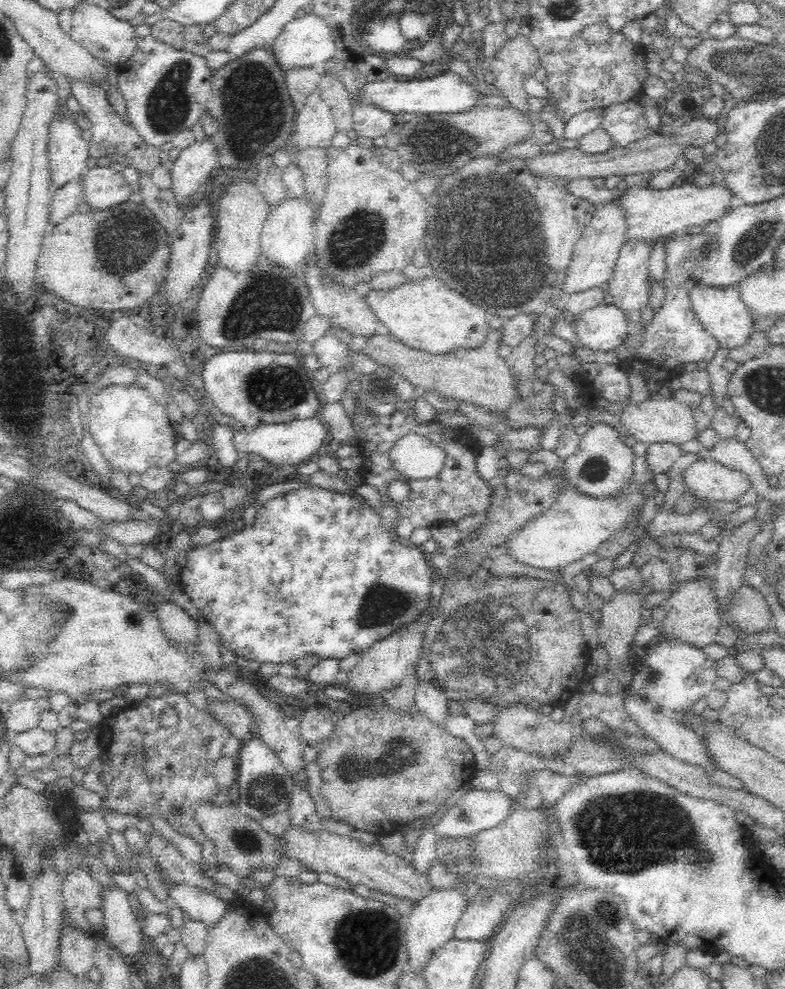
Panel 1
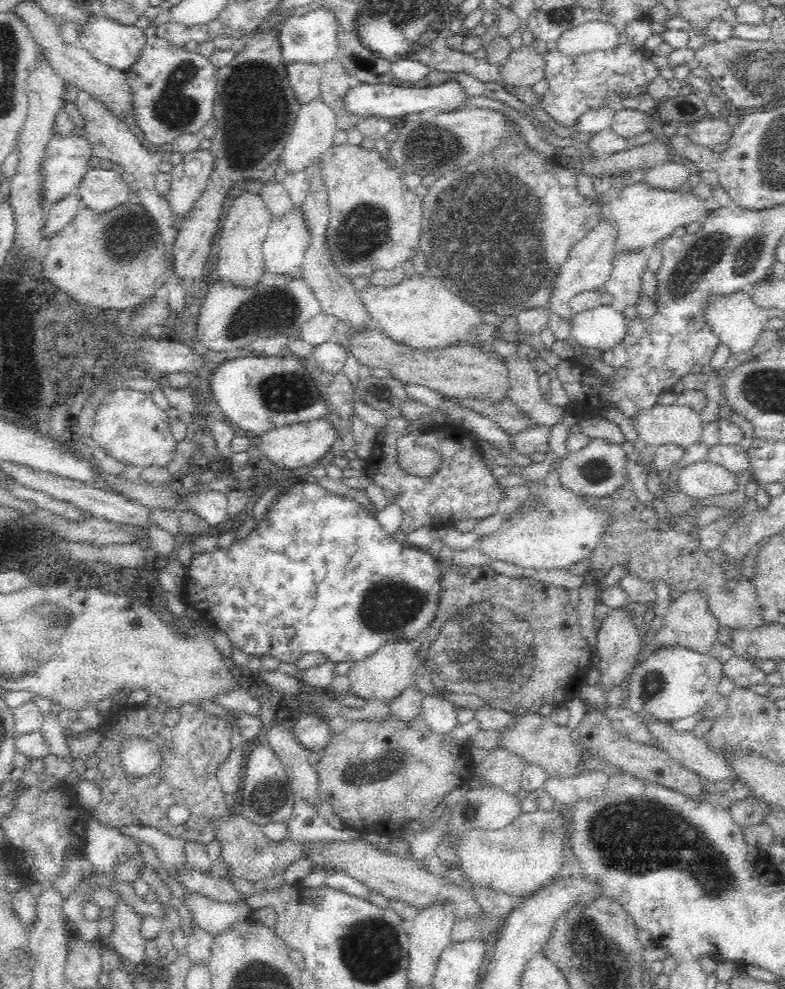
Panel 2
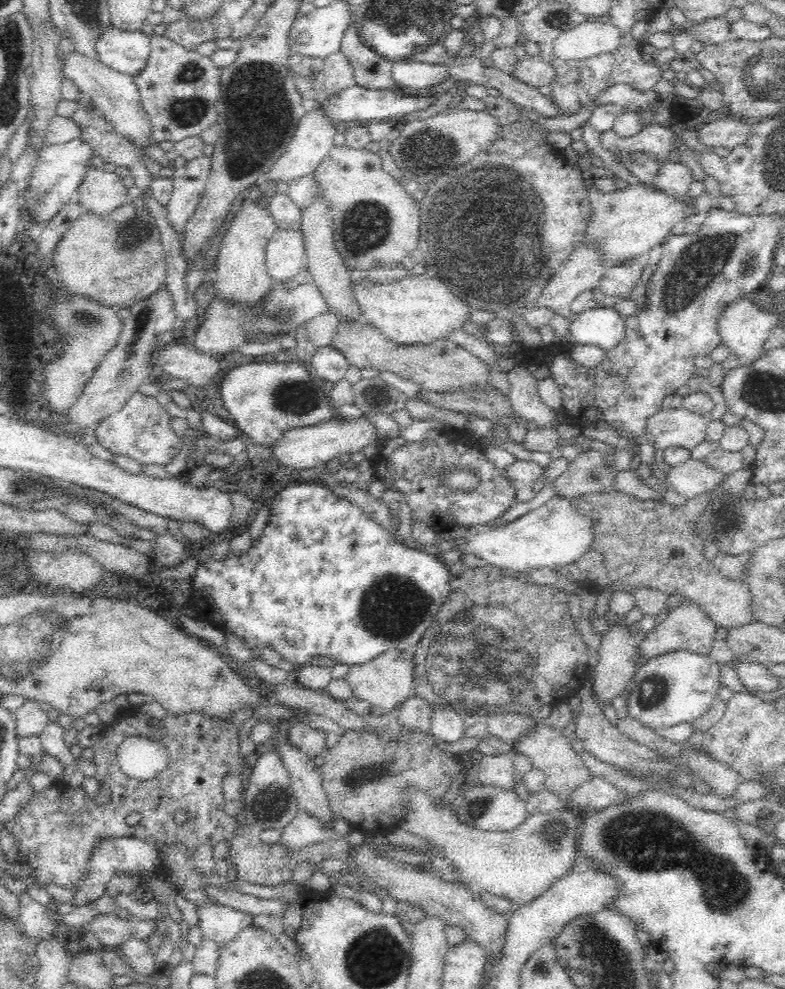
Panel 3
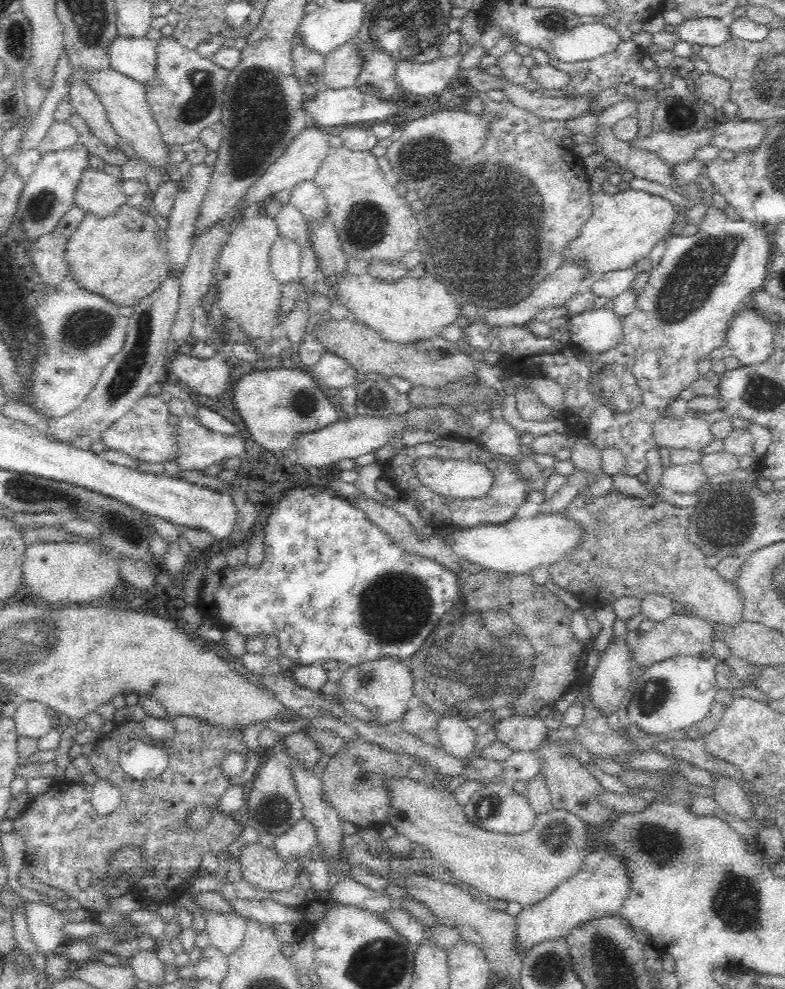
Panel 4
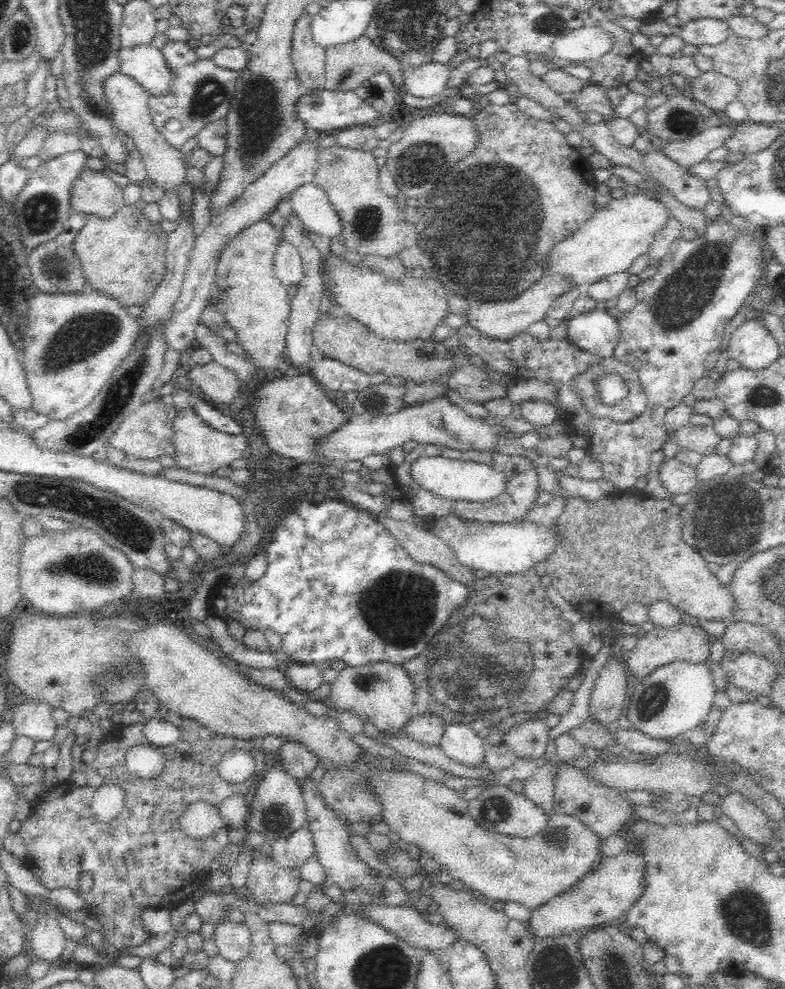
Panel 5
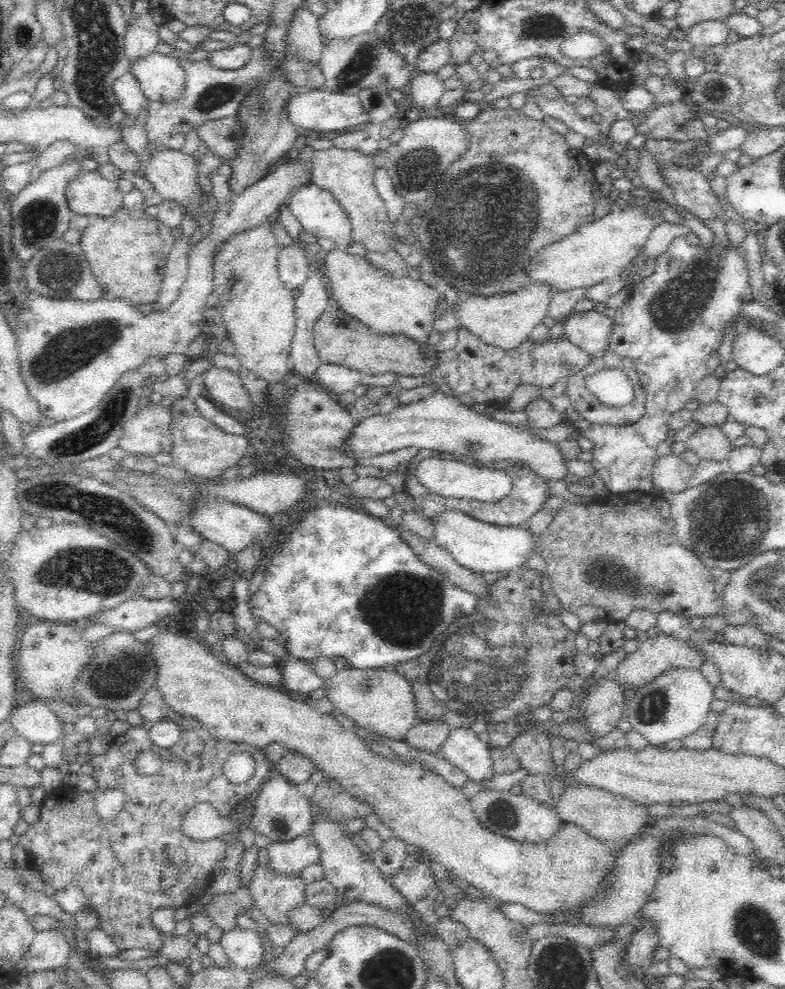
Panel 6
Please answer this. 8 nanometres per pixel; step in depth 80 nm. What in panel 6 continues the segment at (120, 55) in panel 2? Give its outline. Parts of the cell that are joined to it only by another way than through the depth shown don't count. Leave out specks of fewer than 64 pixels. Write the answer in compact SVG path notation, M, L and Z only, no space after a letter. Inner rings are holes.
M158 51L140 55L129 63L129 73L141 84L149 101L175 101L185 80L183 68Z

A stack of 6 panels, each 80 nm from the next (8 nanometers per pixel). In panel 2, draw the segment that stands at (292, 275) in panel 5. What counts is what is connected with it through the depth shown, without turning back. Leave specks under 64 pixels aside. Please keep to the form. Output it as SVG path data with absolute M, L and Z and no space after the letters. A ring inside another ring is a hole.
M293 205L290 212L282 216L273 216L263 244L264 270L297 276L300 273L303 258L311 244L312 234L306 225L304 209Z

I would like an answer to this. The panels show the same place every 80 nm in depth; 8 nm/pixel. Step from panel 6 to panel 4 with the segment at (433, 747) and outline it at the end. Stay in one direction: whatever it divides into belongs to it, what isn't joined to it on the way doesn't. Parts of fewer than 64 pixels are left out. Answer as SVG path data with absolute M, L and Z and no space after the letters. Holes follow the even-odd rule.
M413 701L402 716L402 727L430 747L442 748L442 742L436 733L438 716L422 702Z

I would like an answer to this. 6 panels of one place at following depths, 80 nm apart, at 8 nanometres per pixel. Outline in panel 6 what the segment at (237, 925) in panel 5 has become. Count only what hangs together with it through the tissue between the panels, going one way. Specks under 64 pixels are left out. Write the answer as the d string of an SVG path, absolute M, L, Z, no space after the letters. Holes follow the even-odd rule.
M233 926L222 932L220 945L234 968L248 970L261 960L261 944L257 931Z

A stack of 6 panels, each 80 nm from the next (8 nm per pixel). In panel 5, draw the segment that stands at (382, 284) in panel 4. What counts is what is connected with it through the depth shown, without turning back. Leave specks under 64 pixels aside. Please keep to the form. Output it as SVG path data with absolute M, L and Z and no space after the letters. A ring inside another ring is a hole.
M332 255L327 257L325 265L327 278L331 284L332 298L346 314L366 325L379 337L396 342L420 339L429 343L429 339L434 336L434 330L448 318L448 290L444 292L444 288L430 278L412 278L406 275L402 279L386 279L384 274L374 272L362 263L354 266L344 258L338 259Z

